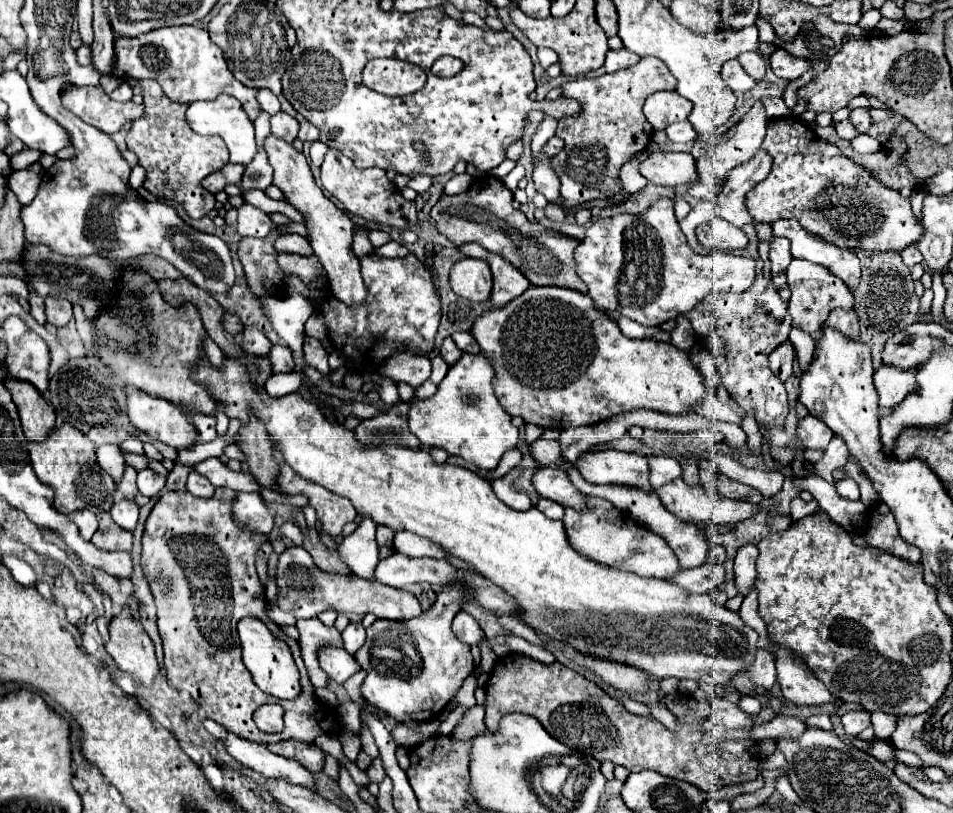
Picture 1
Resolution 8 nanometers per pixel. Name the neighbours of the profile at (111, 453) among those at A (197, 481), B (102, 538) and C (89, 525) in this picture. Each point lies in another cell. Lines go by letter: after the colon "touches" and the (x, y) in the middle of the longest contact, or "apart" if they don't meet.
A: apart
B: apart
C: apart

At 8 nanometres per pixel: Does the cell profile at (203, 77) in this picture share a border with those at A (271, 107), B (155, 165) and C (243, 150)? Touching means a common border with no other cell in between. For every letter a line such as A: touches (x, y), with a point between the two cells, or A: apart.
A: touches (257, 99)
B: touches (160, 86)
C: touches (227, 95)

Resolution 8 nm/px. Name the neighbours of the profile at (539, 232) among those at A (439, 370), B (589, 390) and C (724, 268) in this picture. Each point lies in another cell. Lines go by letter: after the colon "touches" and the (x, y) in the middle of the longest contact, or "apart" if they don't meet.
A: apart
B: touches (561, 287)
C: touches (576, 268)

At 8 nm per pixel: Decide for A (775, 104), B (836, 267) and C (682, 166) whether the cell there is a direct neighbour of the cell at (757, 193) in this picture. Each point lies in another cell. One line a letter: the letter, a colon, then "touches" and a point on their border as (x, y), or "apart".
A: touches (781, 117)
B: touches (814, 233)
C: apart

